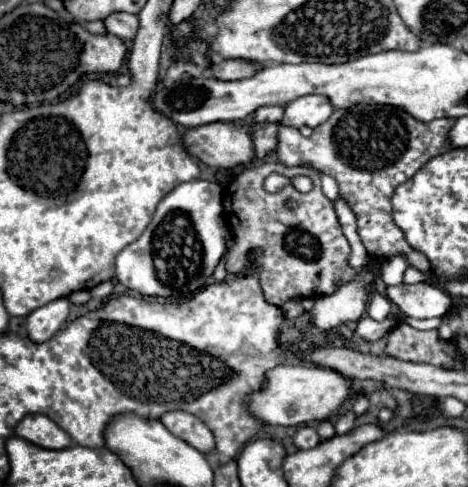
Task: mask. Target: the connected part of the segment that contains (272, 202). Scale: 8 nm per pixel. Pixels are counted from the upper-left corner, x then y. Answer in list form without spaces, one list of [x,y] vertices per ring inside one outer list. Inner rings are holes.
[[[265,161],[243,169],[225,187],[223,207],[227,225],[237,241],[229,253],[227,271],[239,273],[239,255],[245,255],[249,249],[259,249],[259,281],[269,303],[281,307],[287,299],[295,297],[331,295],[357,277],[357,271],[347,263],[351,253],[349,241],[341,231],[331,201],[321,191],[317,169],[287,167],[279,161]],[[269,173],[281,173],[285,177],[309,175],[313,179],[313,189],[309,193],[299,193],[293,185],[287,185],[283,191],[271,195],[263,189],[263,179]],[[287,199],[295,199],[297,207],[287,209],[283,205]]]

